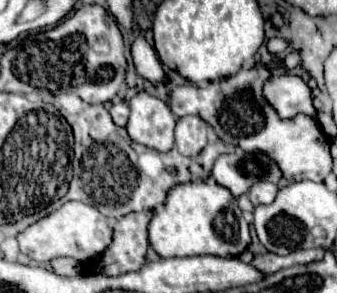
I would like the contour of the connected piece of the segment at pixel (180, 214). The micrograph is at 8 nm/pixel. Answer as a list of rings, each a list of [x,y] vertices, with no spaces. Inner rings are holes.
[[[209,180],[197,184],[177,184],[169,192],[163,210],[159,210],[149,222],[149,242],[161,258],[197,254],[233,258],[251,244],[251,234],[249,224],[237,206],[237,198],[233,198],[225,186]]]

